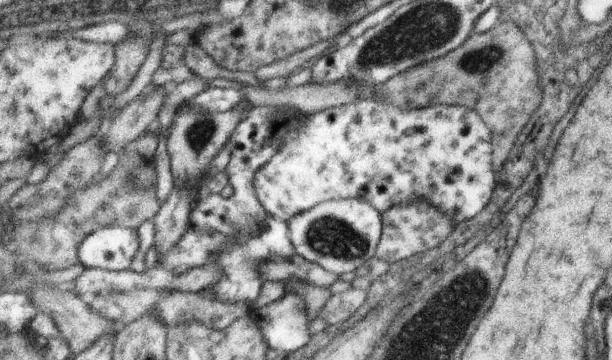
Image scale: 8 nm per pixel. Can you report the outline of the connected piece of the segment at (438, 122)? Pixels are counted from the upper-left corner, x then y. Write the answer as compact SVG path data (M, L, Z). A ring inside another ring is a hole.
M382 98L358 99L353 103L346 103L336 108L327 108L319 113L306 116L306 118L300 117L299 124L294 127L288 126L288 130L285 146L266 167L260 170L255 182L260 200L268 212L287 222L303 212L312 210L320 202L330 202L330 200L340 198L364 200L364 202L371 204L381 216L393 207L426 201L434 208L440 209L444 214L447 214L456 223L456 226L466 222L466 220L470 220L478 212L482 212L487 204L491 202L491 199L494 198L492 192L494 192L496 178L494 178L494 170L492 170L493 156L492 144L490 144L490 130L488 130L488 126L482 122L482 118L476 114L474 109L469 109L464 105L432 105L432 108L414 108L409 110L407 108L402 109L394 102L387 102L382 100Z

